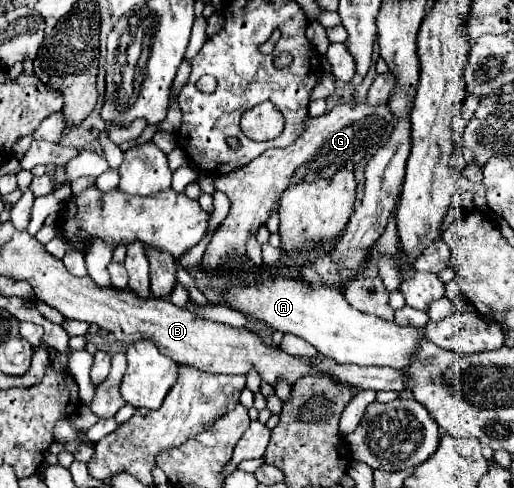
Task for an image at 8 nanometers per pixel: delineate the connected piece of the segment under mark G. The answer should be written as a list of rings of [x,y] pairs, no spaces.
[[[367,101],[353,105],[341,103],[321,117],[307,117],[305,131],[301,133],[301,137],[297,137],[297,141],[293,141],[293,145],[285,149],[267,149],[251,163],[231,173],[219,175],[215,179],[215,189],[227,193],[231,201],[231,209],[221,229],[213,235],[211,243],[207,245],[203,257],[205,267],[215,271],[219,265],[233,267],[229,265],[231,261],[247,261],[245,255],[247,233],[257,231],[257,227],[267,221],[271,209],[277,205],[279,195],[283,193],[285,187],[297,183],[303,177],[309,181],[313,177],[329,179],[343,167],[353,171],[357,163],[367,161],[369,157],[373,157],[373,153],[377,153],[377,149],[381,149],[381,145],[385,145],[389,133],[393,131],[387,129],[391,121],[393,117],[389,113],[389,101],[381,105],[369,105]]]

